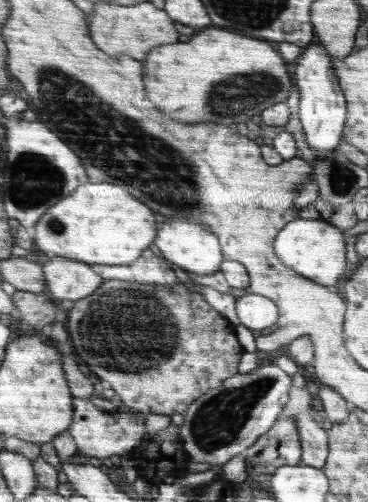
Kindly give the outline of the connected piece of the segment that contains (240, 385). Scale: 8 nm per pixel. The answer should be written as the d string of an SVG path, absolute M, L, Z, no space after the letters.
M275 364L259 366L248 373L236 373L224 380L223 384L204 393L204 396L192 402L183 414L181 426L183 449L189 453L193 462L206 462L211 465L224 466L233 456L244 453L258 436L264 435L274 425L288 402L288 393L292 388L292 378Z

